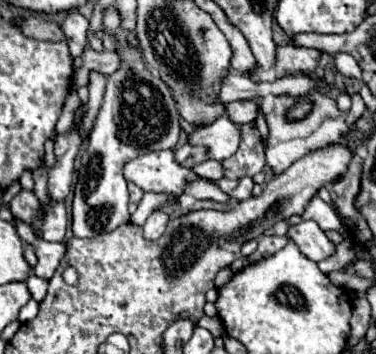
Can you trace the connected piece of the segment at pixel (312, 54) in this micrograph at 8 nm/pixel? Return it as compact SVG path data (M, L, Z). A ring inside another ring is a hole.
M287 44L287 46L281 46L277 50L277 64L275 66L267 71L258 68L254 73L250 74L250 78L253 82L260 82L273 81L279 76L295 74L295 72L311 74L313 68L317 66L319 56L321 54L317 50L313 50L313 48L301 48L301 46Z

